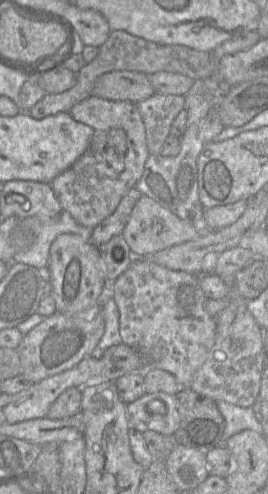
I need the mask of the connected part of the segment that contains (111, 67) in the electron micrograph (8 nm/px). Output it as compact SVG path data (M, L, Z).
M112 30L105 43L99 47L96 57L77 73L76 83L71 89L58 94L46 94L28 113L34 119L41 120L62 112L70 112L74 105L91 96L96 79L111 71L137 71L147 75L167 71L198 80L209 78L217 73L217 59L212 52L200 51L184 45L158 44L124 30Z

